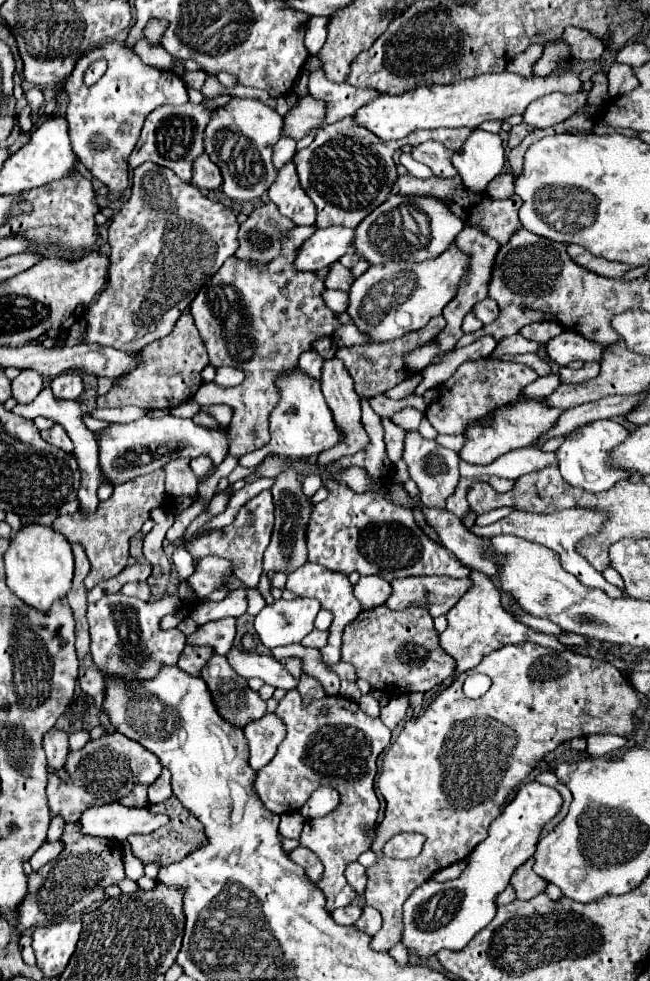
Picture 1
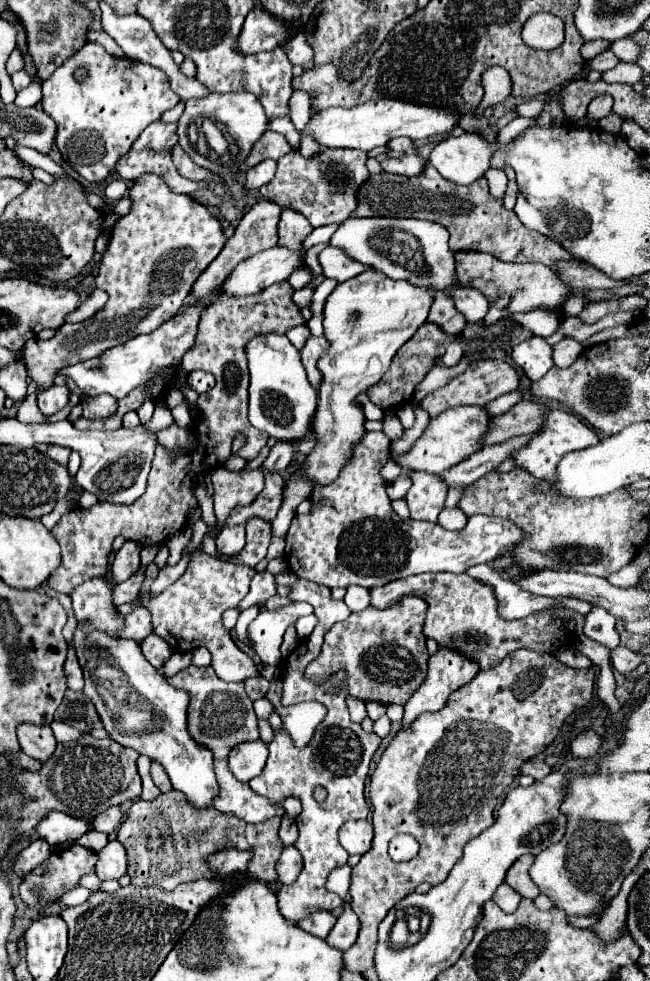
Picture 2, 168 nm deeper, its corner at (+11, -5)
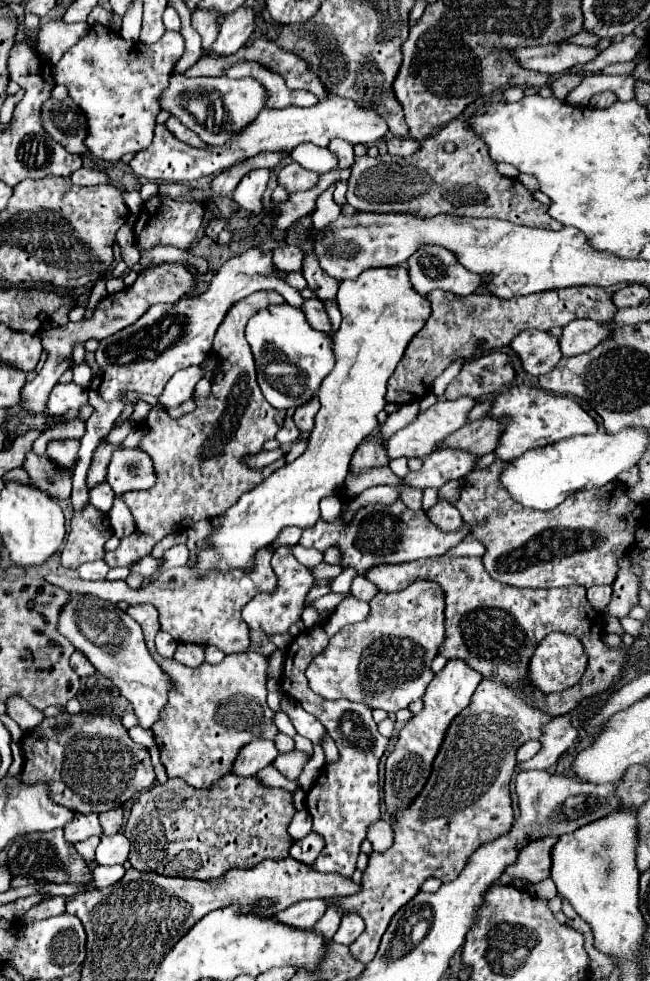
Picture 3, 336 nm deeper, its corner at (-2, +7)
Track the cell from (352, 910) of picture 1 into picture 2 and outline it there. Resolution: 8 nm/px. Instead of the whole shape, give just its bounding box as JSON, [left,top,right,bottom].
[296,911,336,939]

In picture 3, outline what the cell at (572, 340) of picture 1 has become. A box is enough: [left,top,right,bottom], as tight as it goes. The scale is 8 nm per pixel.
[511,331,561,377]

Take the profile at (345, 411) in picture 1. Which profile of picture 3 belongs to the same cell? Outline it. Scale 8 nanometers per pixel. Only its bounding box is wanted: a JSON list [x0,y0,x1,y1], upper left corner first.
[303,299,331,333]

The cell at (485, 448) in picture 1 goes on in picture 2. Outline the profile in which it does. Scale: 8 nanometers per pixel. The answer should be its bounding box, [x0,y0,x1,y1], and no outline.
[392,407,490,473]

